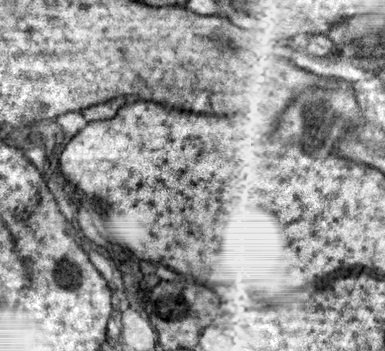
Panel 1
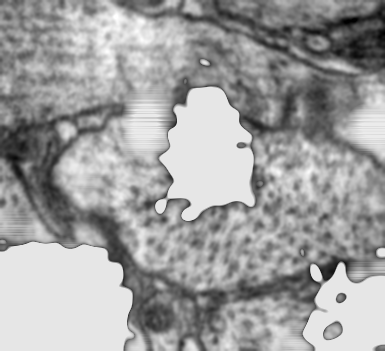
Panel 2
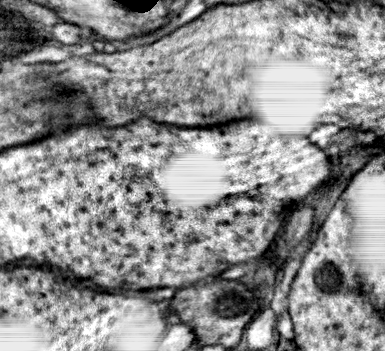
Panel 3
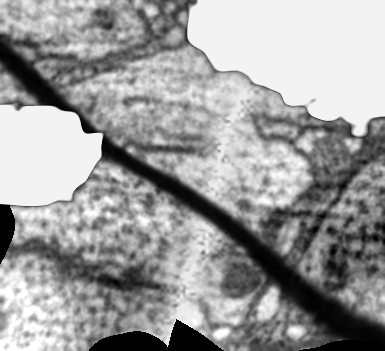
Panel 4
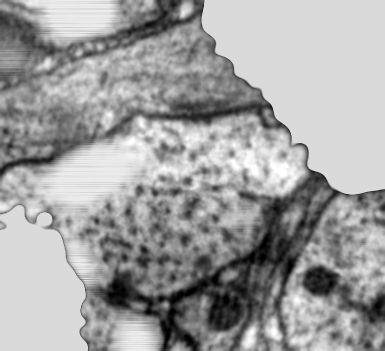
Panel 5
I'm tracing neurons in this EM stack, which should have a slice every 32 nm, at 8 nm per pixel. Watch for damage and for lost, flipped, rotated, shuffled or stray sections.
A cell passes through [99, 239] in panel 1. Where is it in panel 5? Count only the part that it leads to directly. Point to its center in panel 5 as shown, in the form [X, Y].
[290, 222]

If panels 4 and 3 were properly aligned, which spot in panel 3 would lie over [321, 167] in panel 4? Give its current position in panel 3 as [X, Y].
[334, 158]

